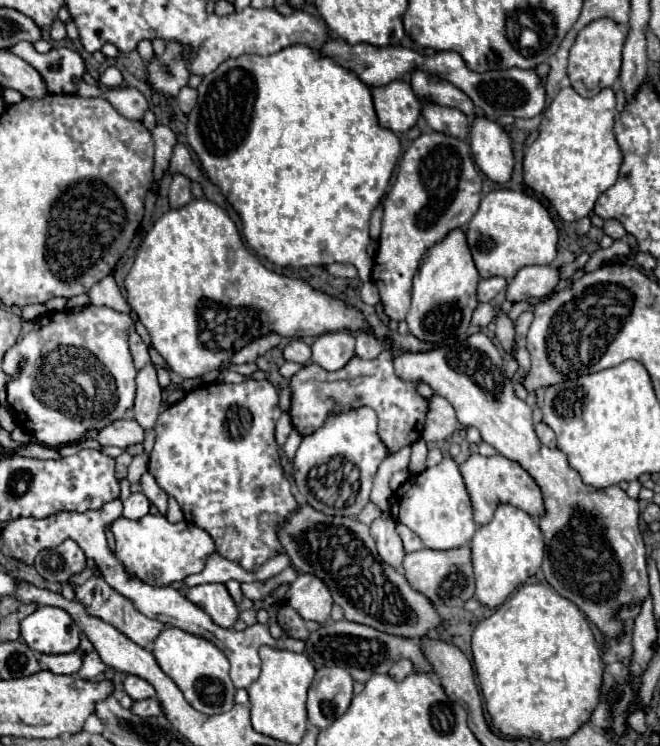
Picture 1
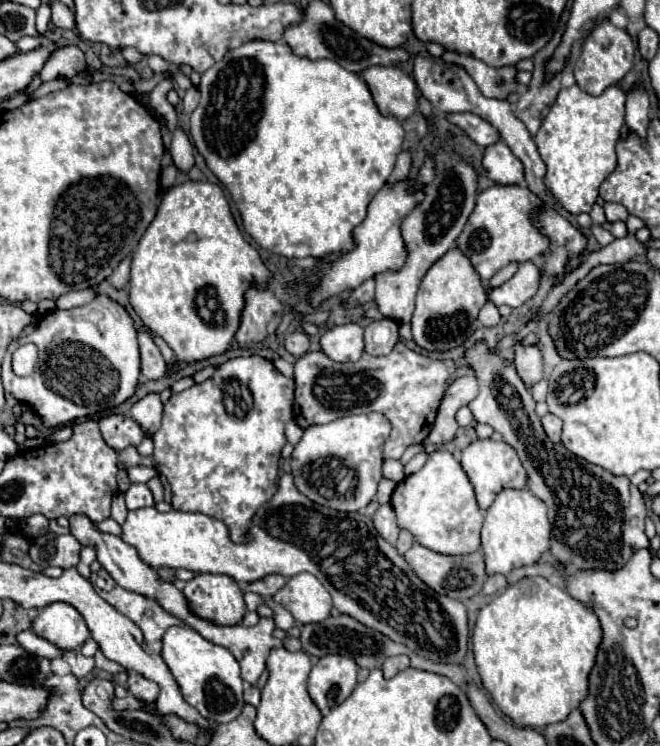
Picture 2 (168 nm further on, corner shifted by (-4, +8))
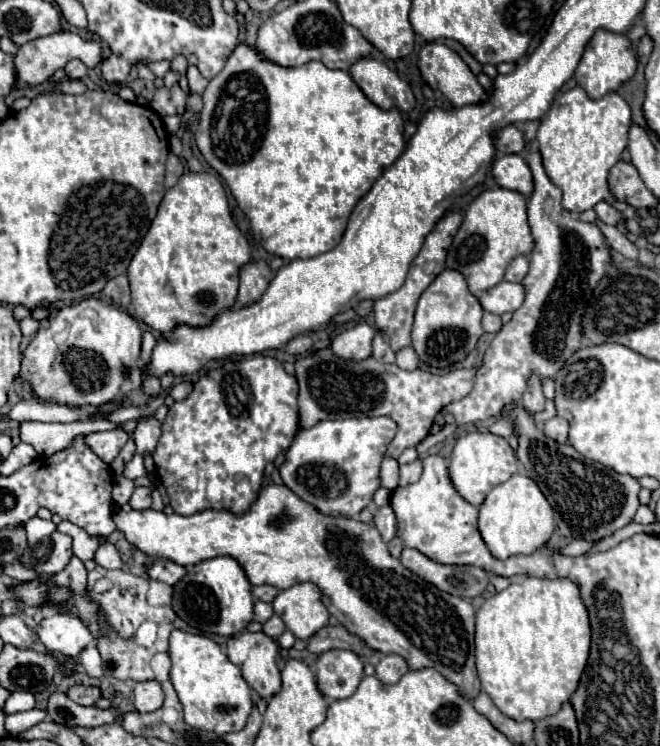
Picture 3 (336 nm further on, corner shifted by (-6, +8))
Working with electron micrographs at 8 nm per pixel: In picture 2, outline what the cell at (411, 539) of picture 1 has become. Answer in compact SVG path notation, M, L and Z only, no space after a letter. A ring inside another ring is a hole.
M403 530L403 532L399 534L399 540L397 540L395 548L397 548L397 552L399 552L399 554L405 554L413 544L415 544L413 534L411 534L411 532L407 532L407 530Z

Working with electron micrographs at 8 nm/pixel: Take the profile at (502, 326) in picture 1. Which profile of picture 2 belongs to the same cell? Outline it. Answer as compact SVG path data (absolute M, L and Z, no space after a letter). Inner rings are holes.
M517 340L513 344L513 364L527 388L531 388L543 378L543 360L541 352L535 346L523 346L521 340Z

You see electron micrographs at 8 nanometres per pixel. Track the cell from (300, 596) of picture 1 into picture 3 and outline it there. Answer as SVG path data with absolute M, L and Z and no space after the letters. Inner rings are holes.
M309 582L279 592L273 600L273 610L283 620L285 628L299 640L309 640L317 630L321 630L321 626L327 626L329 620L319 588Z

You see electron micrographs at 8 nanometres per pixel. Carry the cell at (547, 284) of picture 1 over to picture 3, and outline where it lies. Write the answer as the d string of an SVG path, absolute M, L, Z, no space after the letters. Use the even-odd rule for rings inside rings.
M501 282L481 294L477 294L483 310L491 314L505 314L505 312L515 312L525 298L525 290L521 284L515 282Z

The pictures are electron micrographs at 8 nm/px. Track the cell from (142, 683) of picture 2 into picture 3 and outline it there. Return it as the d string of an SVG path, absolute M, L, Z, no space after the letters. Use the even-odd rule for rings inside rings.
M157 680L137 682L133 690L133 704L139 712L155 712L163 706L163 690Z

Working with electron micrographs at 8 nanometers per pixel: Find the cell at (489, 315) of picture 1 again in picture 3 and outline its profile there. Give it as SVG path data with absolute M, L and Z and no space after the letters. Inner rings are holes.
M483 312L483 330L485 332L499 332L501 330L501 318L497 314L491 314L491 312Z

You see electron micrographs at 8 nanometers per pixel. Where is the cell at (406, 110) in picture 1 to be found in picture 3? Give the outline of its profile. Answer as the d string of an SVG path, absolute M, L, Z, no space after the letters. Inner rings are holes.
M369 56L359 58L349 68L349 74L365 92L365 96L383 110L399 108L407 112L415 106L411 86L401 80L385 62L377 62Z

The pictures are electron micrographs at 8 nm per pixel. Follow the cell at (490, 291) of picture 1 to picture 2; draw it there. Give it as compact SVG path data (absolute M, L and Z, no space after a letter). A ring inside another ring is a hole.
M513 262L513 264L507 264L505 268L501 268L501 270L489 280L489 288L497 288L497 286L501 286L501 284L507 282L515 272L517 272L517 264L515 264L515 262Z

